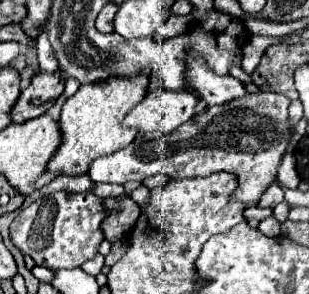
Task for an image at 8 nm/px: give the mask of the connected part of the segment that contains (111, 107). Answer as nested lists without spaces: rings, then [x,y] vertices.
[[[137,75],[131,79],[105,79],[103,83],[83,83],[75,95],[71,95],[61,109],[61,131],[63,143],[47,165],[47,171],[59,175],[83,175],[89,171],[89,165],[99,155],[111,155],[131,143],[137,135],[135,129],[123,127],[125,113],[139,103],[145,93],[151,75]]]

